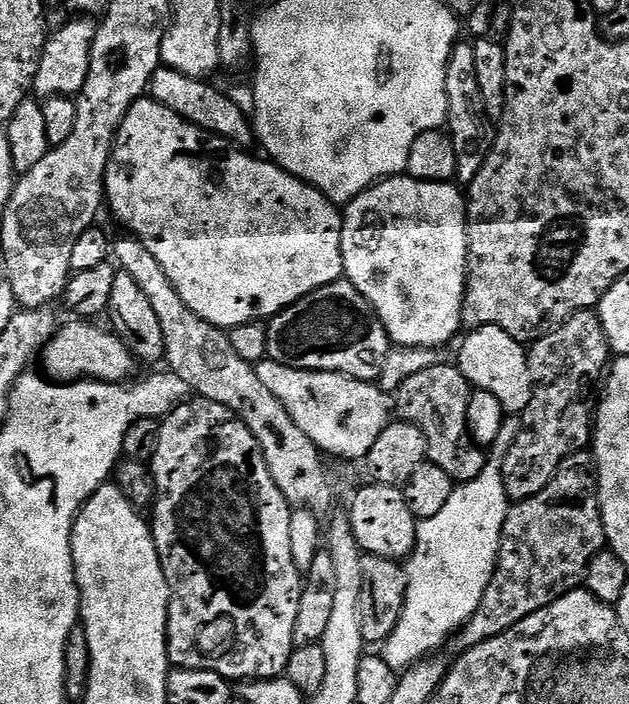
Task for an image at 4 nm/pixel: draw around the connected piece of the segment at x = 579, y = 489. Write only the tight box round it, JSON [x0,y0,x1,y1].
[450,456,606,653]

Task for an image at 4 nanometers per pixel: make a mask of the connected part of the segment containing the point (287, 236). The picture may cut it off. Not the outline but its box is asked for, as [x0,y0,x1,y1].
[104,98,344,330]

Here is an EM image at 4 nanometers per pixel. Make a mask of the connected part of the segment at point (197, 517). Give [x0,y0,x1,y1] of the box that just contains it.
[150,398,302,682]

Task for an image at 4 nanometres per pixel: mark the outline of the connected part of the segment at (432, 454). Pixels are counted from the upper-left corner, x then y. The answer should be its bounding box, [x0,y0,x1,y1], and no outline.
[394,362,489,485]

